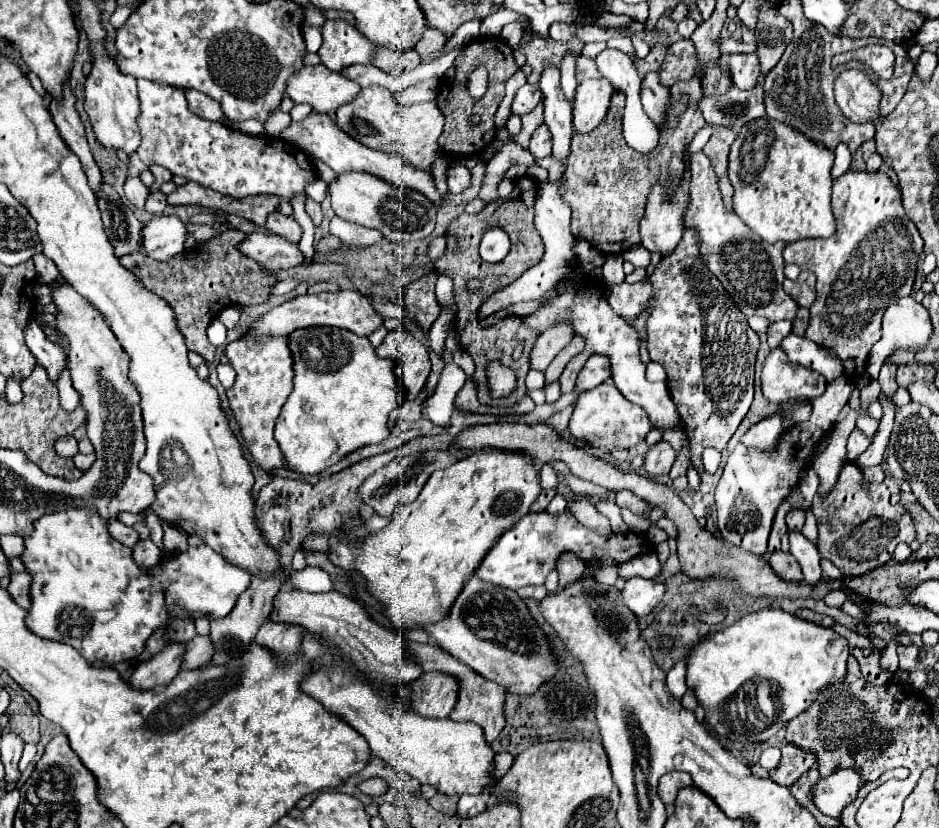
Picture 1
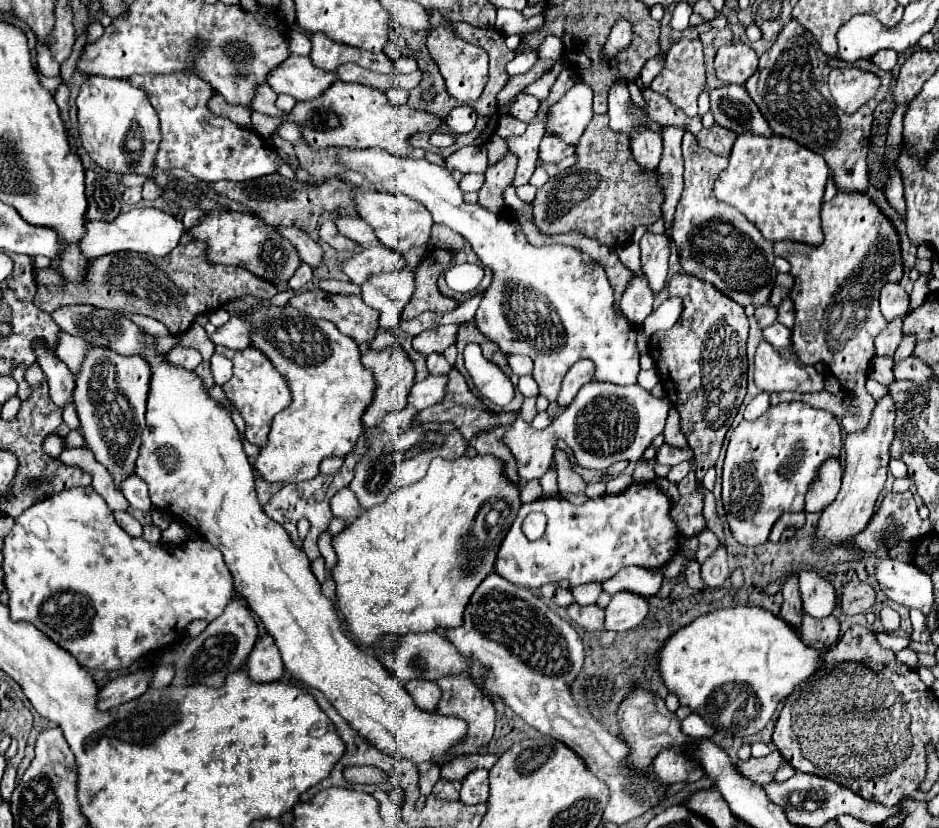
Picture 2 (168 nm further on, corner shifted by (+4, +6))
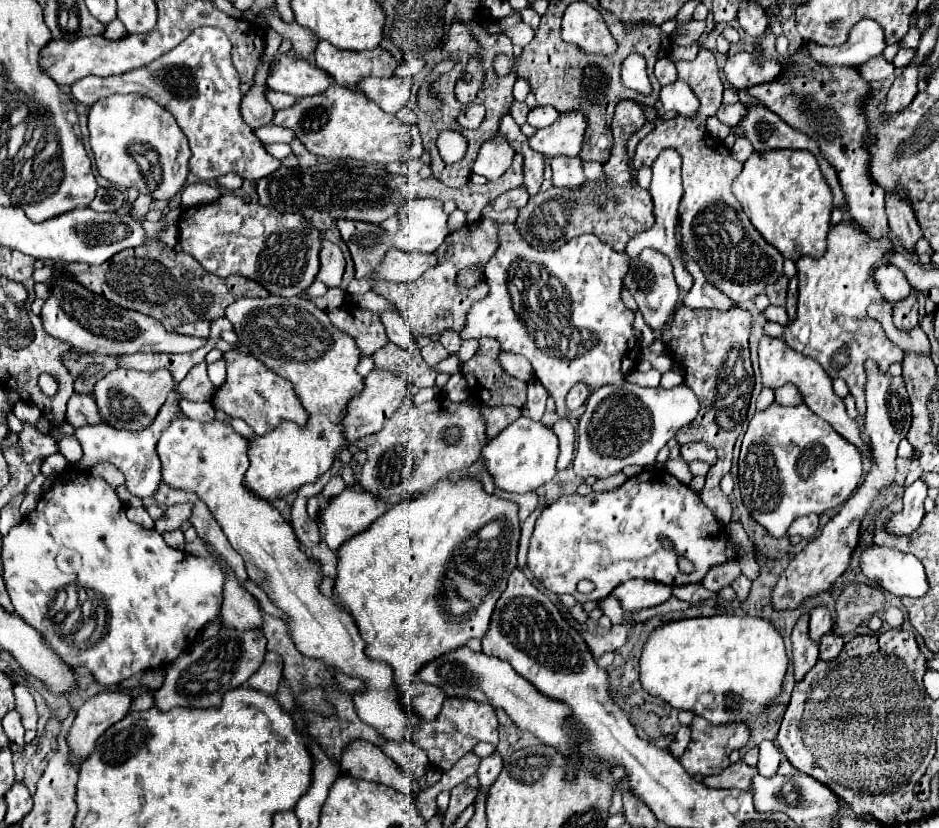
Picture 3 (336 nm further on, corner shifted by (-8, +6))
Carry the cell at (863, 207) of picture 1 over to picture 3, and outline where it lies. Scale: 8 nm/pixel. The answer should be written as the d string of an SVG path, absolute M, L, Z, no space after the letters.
M843 220L843 222L831 226L829 238L827 238L827 252L821 258L799 258L799 262L797 262L797 278L799 278L797 320L787 324L783 338L795 352L801 352L801 354L817 360L831 378L843 378L847 382L849 392L855 398L859 416L865 414L865 384L867 384L865 362L873 360L881 366L883 372L887 372L887 368L891 364L901 362L905 356L903 350L899 350L899 346L895 346L887 338L881 322L867 316L867 308L871 304L885 302L885 298L879 294L879 290L875 286L873 276L879 266L891 264L889 258L893 254L895 254L895 248L893 248L891 238L871 238L871 234L867 234L859 222Z

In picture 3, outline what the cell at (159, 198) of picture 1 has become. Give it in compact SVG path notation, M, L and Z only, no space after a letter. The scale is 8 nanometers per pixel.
M143 94L101 98L89 110L88 130L99 174L109 182L125 188L135 186L141 194L149 194L155 200L169 200L185 186L191 152L175 150L175 146L189 146L187 138L173 114L151 102L151 98L143 98Z

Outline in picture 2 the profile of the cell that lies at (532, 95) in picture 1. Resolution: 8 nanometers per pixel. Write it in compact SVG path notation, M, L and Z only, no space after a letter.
M519 94L519 96L517 96L517 102L515 102L513 108L511 108L511 116L515 116L517 120L529 124L529 122L537 116L539 106L541 106L541 100L539 100L539 98L527 96L527 94Z

